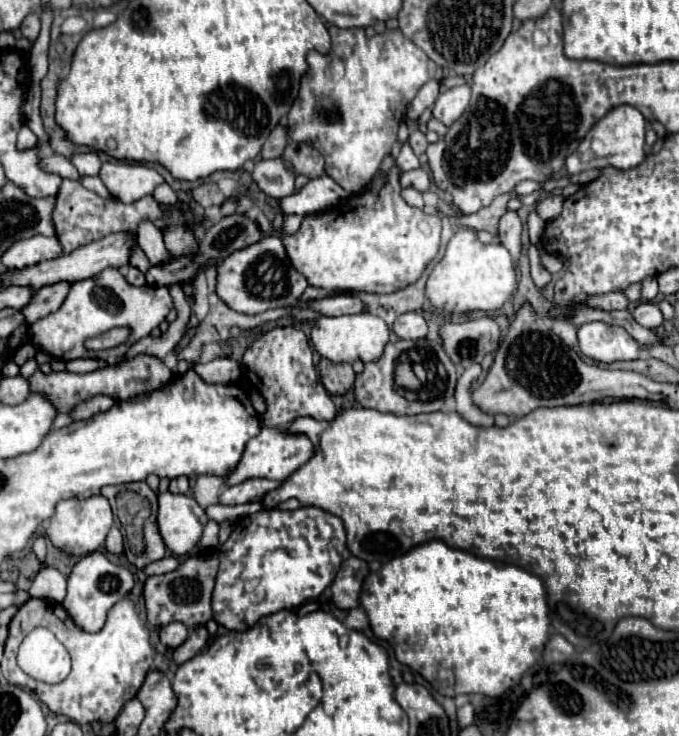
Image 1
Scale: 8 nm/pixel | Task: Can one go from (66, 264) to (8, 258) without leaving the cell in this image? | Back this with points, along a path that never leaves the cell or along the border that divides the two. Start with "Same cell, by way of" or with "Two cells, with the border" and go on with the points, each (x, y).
Two cells, with the border (5, 271), (25, 270), (27, 267), (56, 259), (64, 254)

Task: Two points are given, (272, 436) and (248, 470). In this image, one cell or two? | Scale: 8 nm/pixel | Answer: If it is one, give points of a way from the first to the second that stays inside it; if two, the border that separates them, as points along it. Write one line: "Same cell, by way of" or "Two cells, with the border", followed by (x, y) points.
Same cell, by way of (271, 450)

